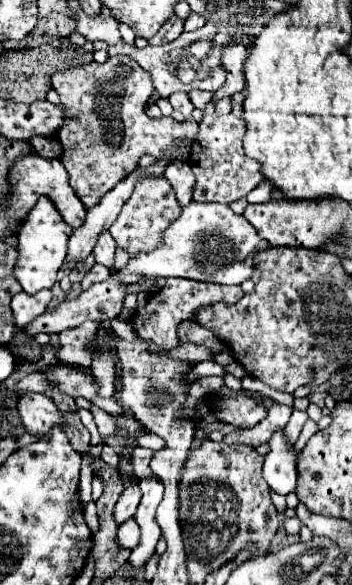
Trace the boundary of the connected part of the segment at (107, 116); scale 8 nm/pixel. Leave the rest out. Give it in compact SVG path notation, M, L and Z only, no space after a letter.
M109 57L105 63L89 63L77 69L69 71L59 71L51 77L53 89L59 93L61 103L67 109L67 125L57 133L61 145L63 145L63 155L61 163L69 173L69 183L83 201L87 209L95 207L101 197L113 189L125 173L131 173L141 155L151 155L156 159L160 158L165 149L173 147L179 143L179 139L187 139L187 143L193 143L199 128L199 123L190 118L184 122L175 121L173 117L163 117L163 119L151 119L145 115L145 107L149 97L153 95L153 79L149 73L145 73L133 59L127 57Z

